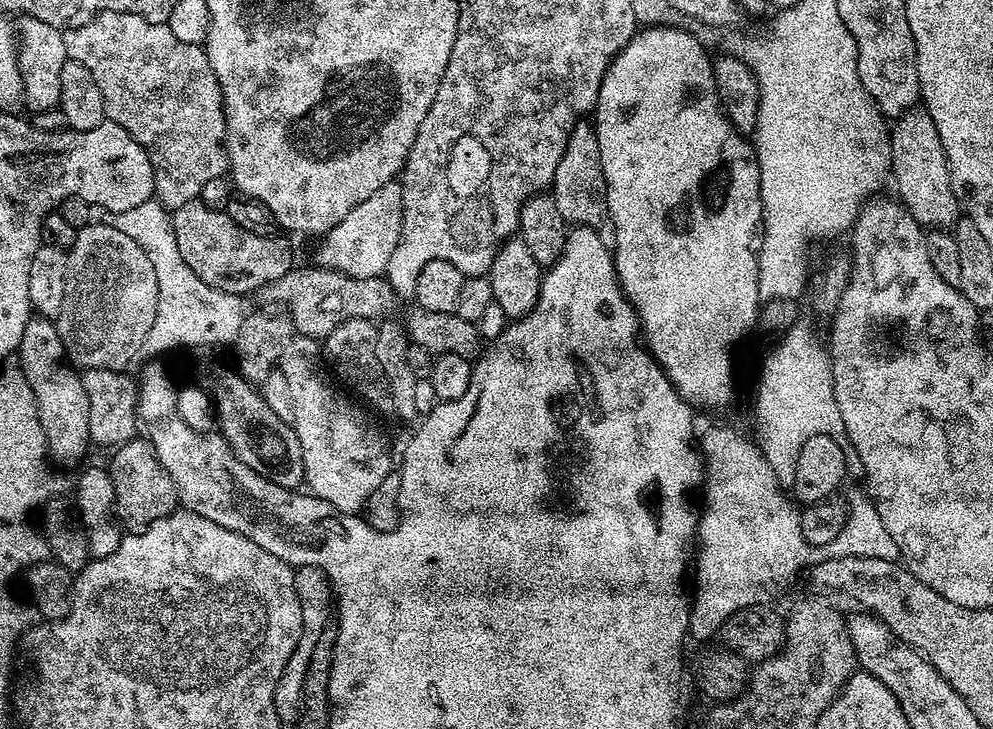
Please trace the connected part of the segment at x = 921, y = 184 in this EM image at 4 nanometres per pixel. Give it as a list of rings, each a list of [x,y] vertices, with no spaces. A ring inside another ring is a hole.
[[[922,106],[910,107],[891,125],[890,135],[892,138],[891,179],[896,180],[897,186],[900,187],[899,203],[903,204],[904,209],[925,229],[951,229],[961,215],[962,209],[956,201],[956,195],[952,193],[946,150],[942,150],[942,138],[938,138],[938,126],[934,126],[934,118],[930,118],[930,114]]]

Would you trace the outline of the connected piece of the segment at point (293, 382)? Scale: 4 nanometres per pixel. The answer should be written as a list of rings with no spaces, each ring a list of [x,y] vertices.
[[[293,335],[280,359],[278,371],[286,374],[290,395],[294,397],[292,427],[302,446],[307,491],[328,500],[342,512],[359,513],[367,505],[370,494],[374,494],[374,490],[378,490],[385,478],[394,472],[392,452],[379,426],[355,404],[357,401],[351,395],[343,396],[335,388],[337,385],[324,377],[326,368],[322,363],[321,341]]]

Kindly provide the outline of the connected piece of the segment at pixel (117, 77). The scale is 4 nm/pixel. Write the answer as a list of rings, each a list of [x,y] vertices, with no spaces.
[[[99,12],[94,18],[90,18],[90,22],[77,28],[67,29],[64,32],[64,41],[68,59],[86,66],[86,70],[90,70],[90,74],[94,74],[94,82],[98,82],[98,90],[102,90],[105,117],[113,120],[118,126],[122,126],[122,130],[129,132],[146,150],[146,154],[150,158],[150,166],[154,170],[154,186],[156,187],[154,196],[165,208],[174,210],[186,202],[197,199],[202,186],[206,186],[206,182],[210,182],[210,178],[218,178],[228,172],[228,145],[226,143],[228,127],[224,117],[224,99],[222,90],[218,86],[218,78],[214,74],[214,70],[210,70],[210,58],[201,45],[178,42],[178,38],[174,38],[174,34],[169,30],[167,24],[155,24],[138,14],[126,14],[125,12]]]

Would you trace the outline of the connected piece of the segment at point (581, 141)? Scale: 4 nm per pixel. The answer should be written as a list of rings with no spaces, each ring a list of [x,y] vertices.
[[[577,122],[566,142],[562,162],[554,170],[550,194],[558,206],[562,218],[569,226],[577,228],[596,228],[605,223],[608,215],[606,182],[602,174],[602,154],[598,150],[595,127],[588,122]]]

